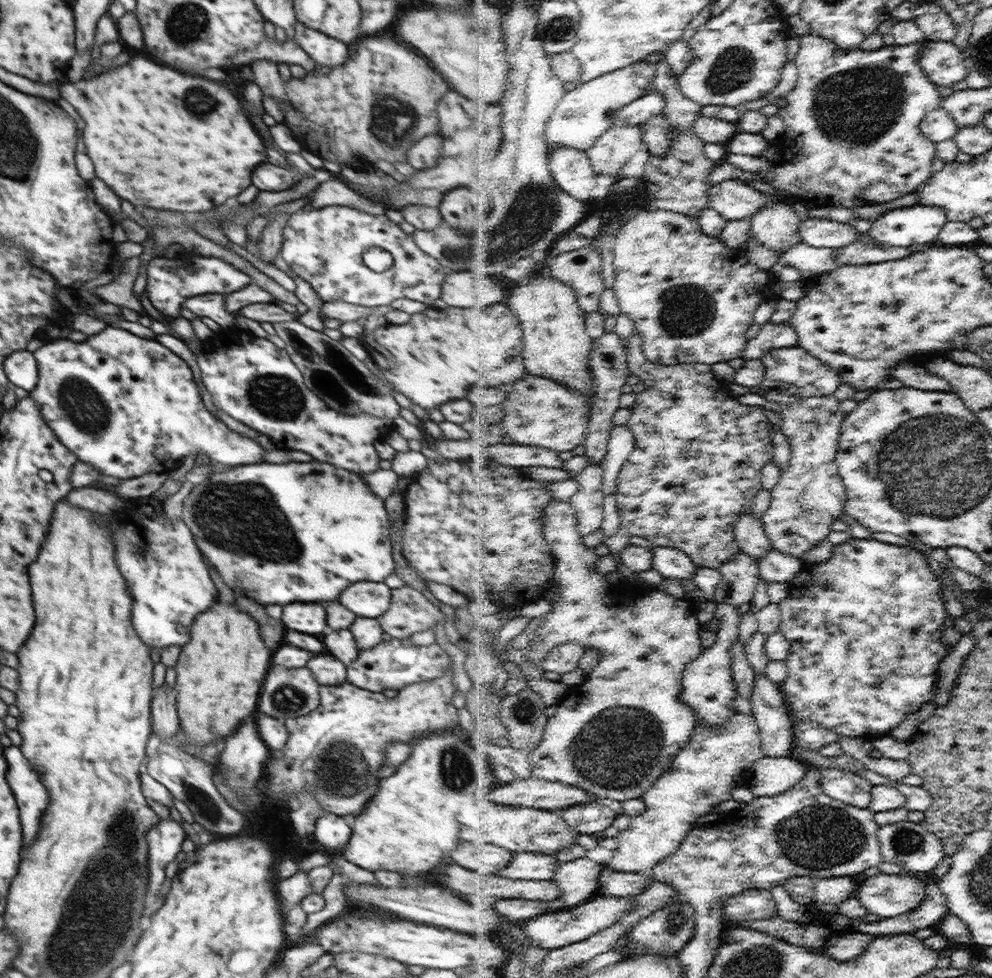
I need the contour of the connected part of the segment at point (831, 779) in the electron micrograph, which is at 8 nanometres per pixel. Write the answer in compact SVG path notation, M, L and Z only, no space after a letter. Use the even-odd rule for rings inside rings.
M838 768L822 771L822 787L834 798L862 810L871 808L874 796L872 782L862 778L860 773L853 773Z

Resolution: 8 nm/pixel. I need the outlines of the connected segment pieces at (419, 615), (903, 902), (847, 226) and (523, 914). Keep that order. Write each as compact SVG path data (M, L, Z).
M404 585L391 590L389 609L375 619L386 634L393 638L407 639L416 632L442 627L440 620L445 617L424 594Z
M880 873L864 880L858 897L872 914L897 918L915 912L924 901L926 884L918 876Z
M809 217L802 223L801 236L804 242L812 246L837 249L854 244L863 234L850 223Z
M507 899L491 901L491 906L498 912L506 914L510 920L517 924L522 924L532 918L546 915L554 910L550 901L527 900L527 899Z

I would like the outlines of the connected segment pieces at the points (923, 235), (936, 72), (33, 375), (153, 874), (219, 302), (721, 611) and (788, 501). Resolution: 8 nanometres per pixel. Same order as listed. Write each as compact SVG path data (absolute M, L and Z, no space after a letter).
M915 204L884 213L873 222L869 233L878 241L897 247L937 243L946 221L946 209Z
M925 41L918 61L922 71L938 86L954 86L969 74L968 60L953 41Z
M14 351L4 359L4 372L10 385L31 391L38 383L38 364L33 352Z
M160 819L156 825L146 831L148 840L148 887L146 887L146 898L157 898L156 893L160 891L165 879L164 870L176 858L176 854L182 850L182 842L187 837L186 831L180 823L173 819Z
M206 293L188 298L182 307L190 308L198 317L208 316L208 318L212 318L220 326L232 326L232 324L236 324L236 319L233 313L224 309L224 300L226 300L225 294Z
M720 603L717 607L716 617L720 620L720 630L717 642L705 649L704 654L689 665L685 674L684 698L696 710L700 721L706 725L722 725L734 718L736 708L734 701L739 694L737 680L734 674L734 660L732 660L732 647L740 641L743 614L732 603Z
M836 393L806 397L796 405L783 407L783 414L780 417L781 428L792 446L793 458L790 467L782 470L780 483L773 489L772 502L763 515L763 520L774 547L800 559L804 558L804 554L812 550L816 544L827 540L834 530L834 524L848 513L849 492L838 466L838 456L841 451L841 437L849 415L842 412L840 404L842 401L838 399Z

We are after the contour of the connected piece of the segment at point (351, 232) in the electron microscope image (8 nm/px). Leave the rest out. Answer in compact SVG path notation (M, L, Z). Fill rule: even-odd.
M325 206L320 209L312 210L311 212L303 213L302 211L298 211L296 213L292 213L290 219L286 221L284 228L282 228L282 246L280 255L286 261L294 274L297 274L300 278L302 278L302 280L305 280L308 284L310 284L310 286L312 286L312 288L314 288L316 296L318 296L323 303L342 301L348 304L373 307L388 306L389 304L392 304L394 300L398 300L398 298L410 298L410 300L416 300L416 302L423 302L426 306L431 306L432 304L435 304L438 298L441 298L441 286L448 273L439 261L432 258L432 256L428 256L426 252L416 245L413 235L406 234L402 228L398 226L398 224L391 222L386 215L371 216L370 214L359 212L358 210L347 206ZM374 246L382 248L382 250L388 250L388 252L392 255L393 265L390 266L388 270L384 270L384 272L372 272L372 270L370 270L370 268L366 268L366 266L364 266L364 262L362 262L362 254L364 254L368 248L374 248Z

